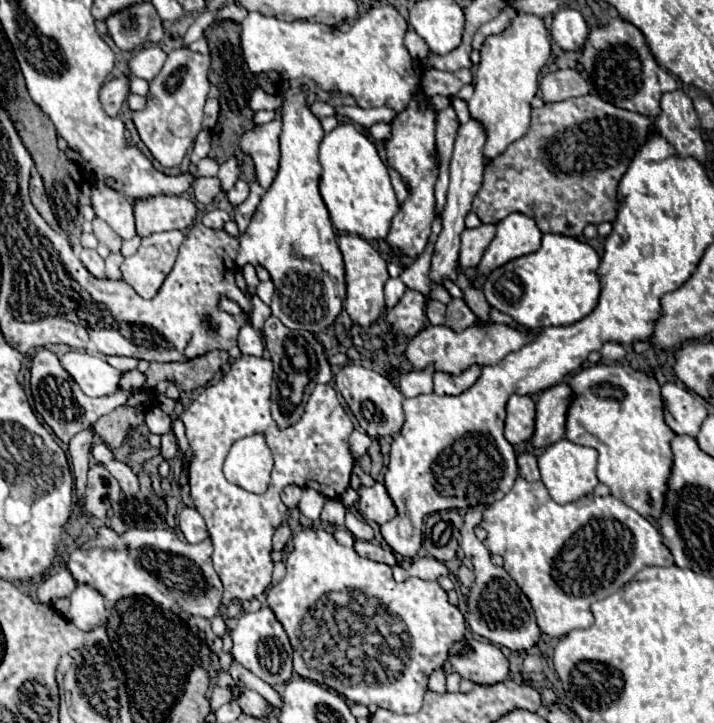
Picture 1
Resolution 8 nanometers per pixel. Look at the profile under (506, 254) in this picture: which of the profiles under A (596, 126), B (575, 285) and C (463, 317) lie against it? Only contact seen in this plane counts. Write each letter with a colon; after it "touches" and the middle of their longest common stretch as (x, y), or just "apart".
A: touches (524, 215)
B: touches (516, 257)
C: apart

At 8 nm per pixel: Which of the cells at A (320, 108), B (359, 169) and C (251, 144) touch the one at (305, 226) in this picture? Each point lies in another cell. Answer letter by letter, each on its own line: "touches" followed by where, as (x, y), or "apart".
A: touches (312, 112)
B: touches (319, 187)
C: touches (279, 152)

